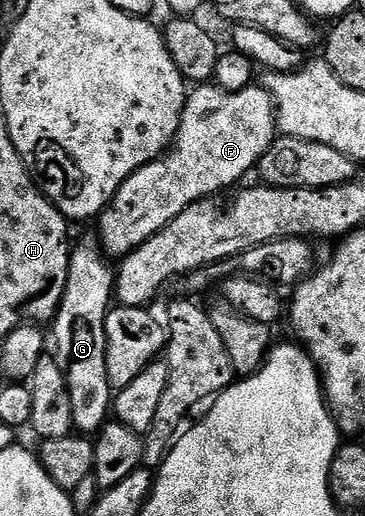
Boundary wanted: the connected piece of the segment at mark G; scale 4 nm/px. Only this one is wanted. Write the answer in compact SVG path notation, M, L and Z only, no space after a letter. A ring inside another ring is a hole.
M83 245L72 248L71 266L67 272L65 295L61 299L59 309L55 312L53 328L55 328L55 350L53 356L61 367L65 383L69 389L69 404L73 409L75 429L83 435L95 435L107 424L113 409L113 390L107 374L107 332L105 323L107 314L113 308L116 270L110 269L108 258L98 248L90 249Z

